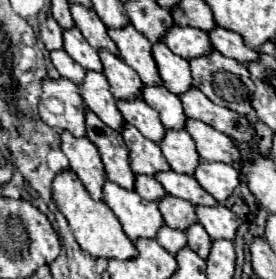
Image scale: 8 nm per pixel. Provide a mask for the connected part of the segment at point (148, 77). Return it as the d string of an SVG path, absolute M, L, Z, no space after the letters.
M126 26L122 30L110 30L108 34L116 42L120 58L138 72L140 80L146 86L162 86L162 78L152 56L152 42L144 34L136 32L136 28L132 26Z

